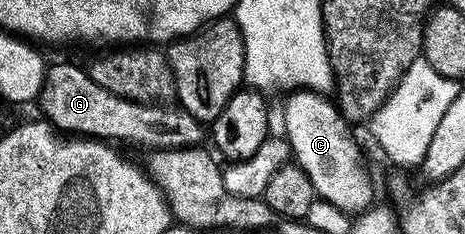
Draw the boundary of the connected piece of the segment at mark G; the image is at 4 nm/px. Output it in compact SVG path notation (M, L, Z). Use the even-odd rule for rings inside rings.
M50 62L36 99L36 106L42 109L41 117L49 122L55 131L70 136L81 136L95 140L114 140L139 142L155 150L183 150L189 146L201 147L203 123L177 104L155 104L152 102L133 102L100 88L92 80L89 69L77 66L74 62Z

